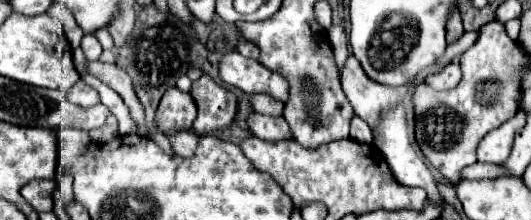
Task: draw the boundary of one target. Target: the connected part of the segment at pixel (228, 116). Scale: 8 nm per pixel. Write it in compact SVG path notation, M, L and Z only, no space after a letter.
M202 75L192 83L190 95L198 105L198 117L192 125L196 133L204 135L208 131L232 125L238 111L238 99L232 91L220 87L216 81L212 81L212 77Z

